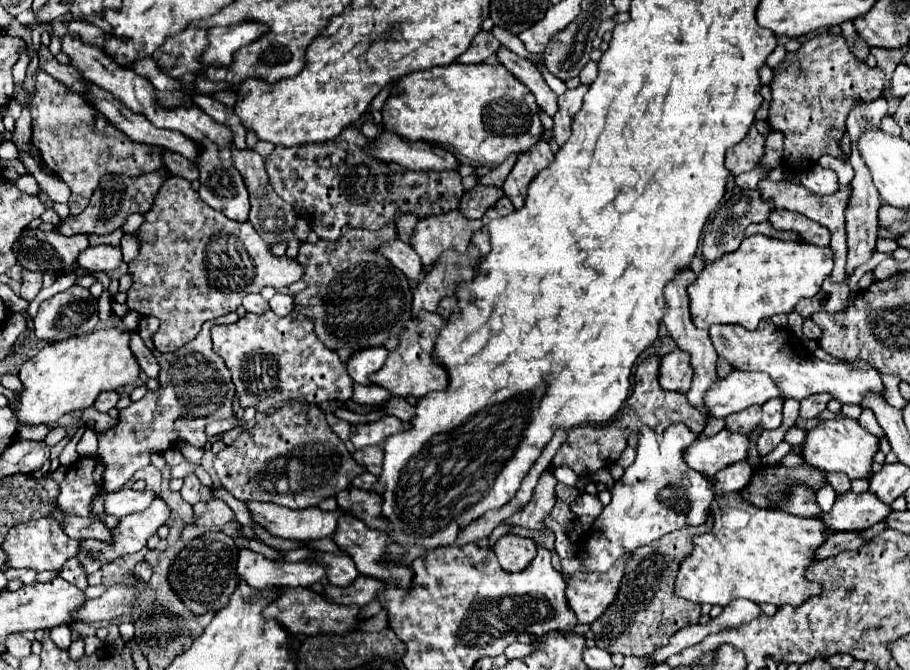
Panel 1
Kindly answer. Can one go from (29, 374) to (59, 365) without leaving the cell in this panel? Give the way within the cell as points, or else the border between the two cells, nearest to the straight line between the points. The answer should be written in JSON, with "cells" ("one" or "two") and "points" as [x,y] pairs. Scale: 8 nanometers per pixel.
{"cells":"one","points":[[38,380]]}

